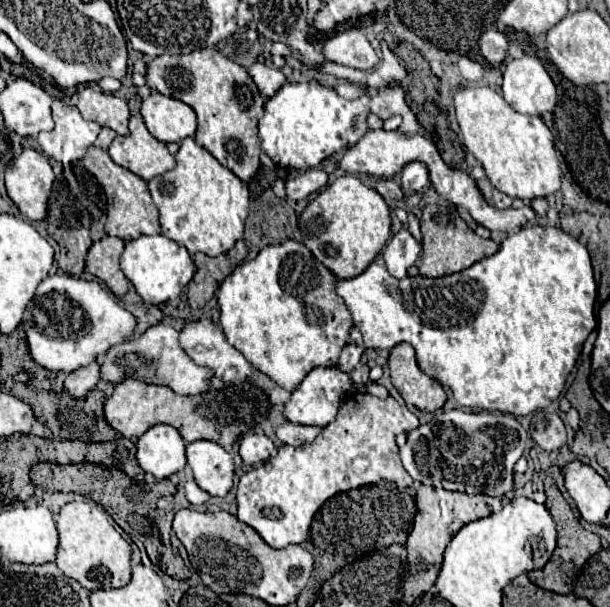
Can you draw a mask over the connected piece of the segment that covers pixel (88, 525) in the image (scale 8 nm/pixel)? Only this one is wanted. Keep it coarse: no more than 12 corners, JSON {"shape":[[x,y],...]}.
{"shape":[[94,501],[56,519],[56,565],[82,587],[130,583],[132,547]]}

